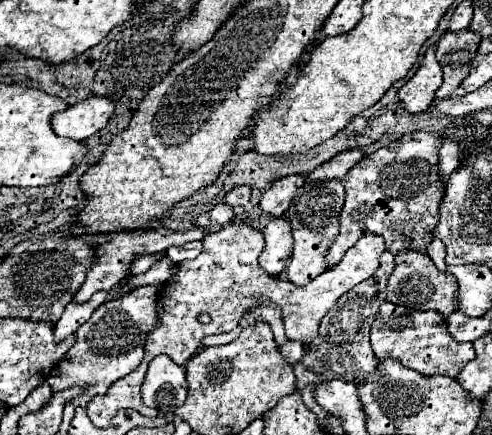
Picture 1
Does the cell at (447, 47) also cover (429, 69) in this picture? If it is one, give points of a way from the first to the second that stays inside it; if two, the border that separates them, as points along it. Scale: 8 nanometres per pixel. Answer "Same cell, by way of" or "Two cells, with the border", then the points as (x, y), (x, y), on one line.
Two cells, with the border (435, 100), (436, 91), (443, 83), (442, 66), (436, 59), (436, 46)

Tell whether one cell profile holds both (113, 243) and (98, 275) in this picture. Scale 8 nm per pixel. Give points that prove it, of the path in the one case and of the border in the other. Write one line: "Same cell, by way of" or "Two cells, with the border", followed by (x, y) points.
Same cell, by way of (113, 264)

